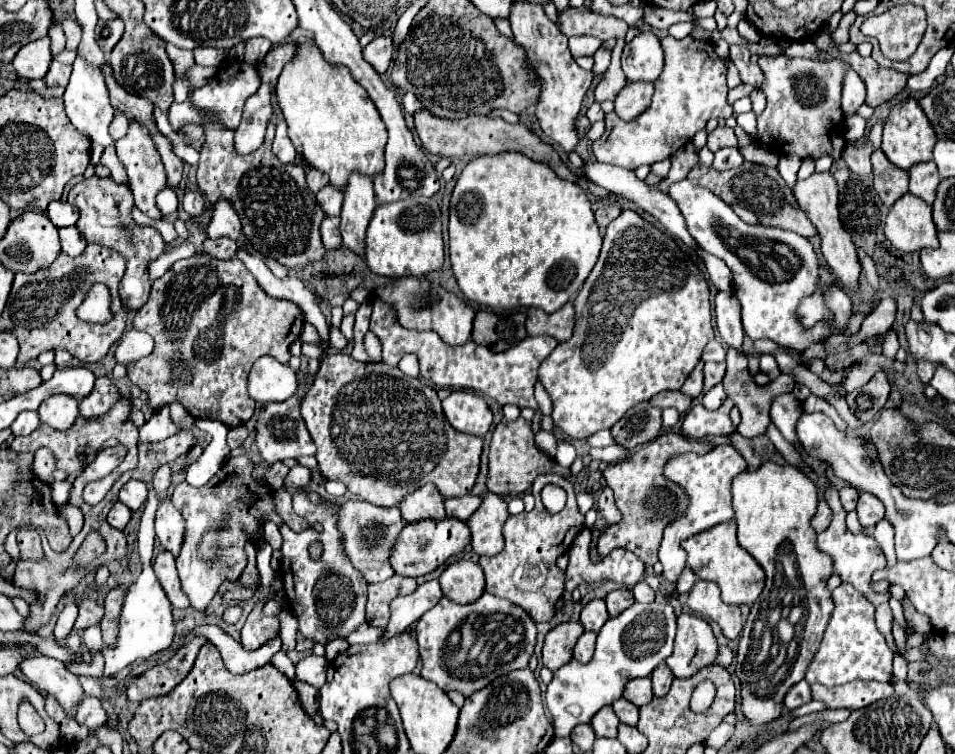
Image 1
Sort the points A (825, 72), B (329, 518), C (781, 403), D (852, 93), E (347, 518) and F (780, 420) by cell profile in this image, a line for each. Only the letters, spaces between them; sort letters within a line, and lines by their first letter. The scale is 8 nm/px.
A
B
C F
D
E

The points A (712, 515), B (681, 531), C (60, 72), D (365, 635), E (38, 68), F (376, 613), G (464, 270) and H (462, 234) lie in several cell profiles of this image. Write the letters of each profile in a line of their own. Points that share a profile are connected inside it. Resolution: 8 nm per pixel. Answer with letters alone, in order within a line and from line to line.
A B
C
D
E
F
G H

